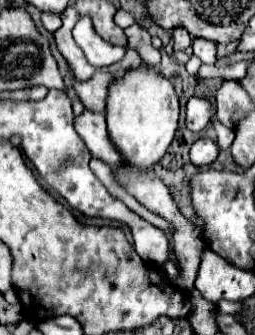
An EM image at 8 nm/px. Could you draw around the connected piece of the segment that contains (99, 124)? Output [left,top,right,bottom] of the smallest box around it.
[74,110,120,166]

